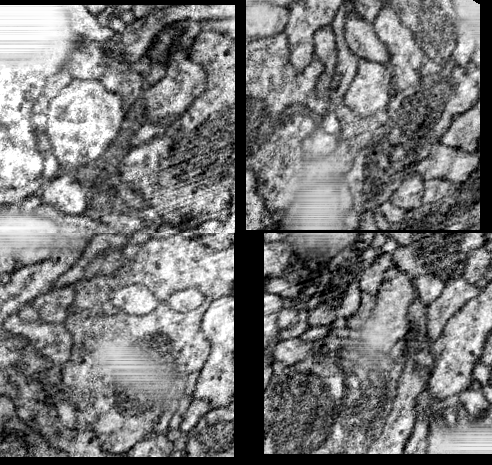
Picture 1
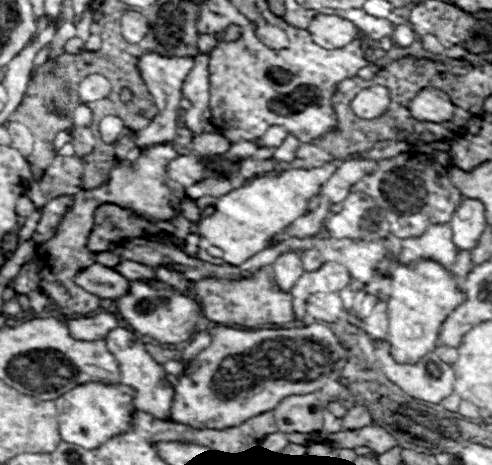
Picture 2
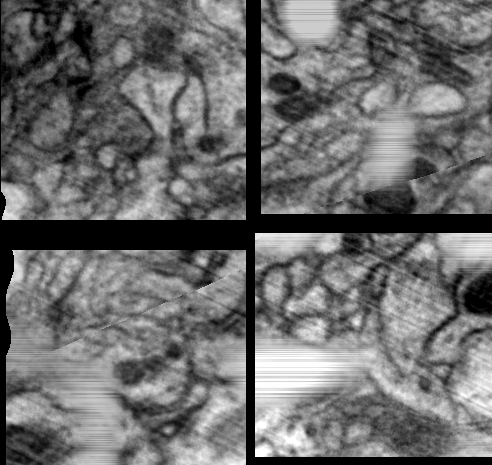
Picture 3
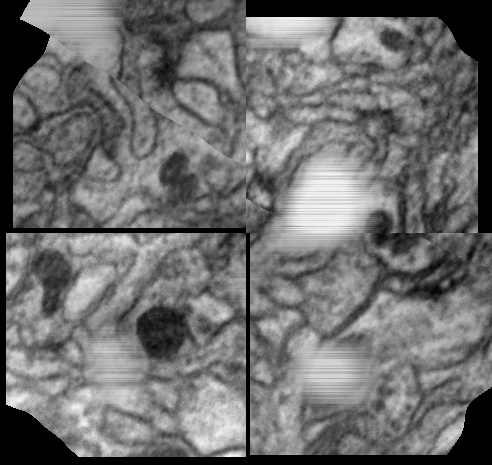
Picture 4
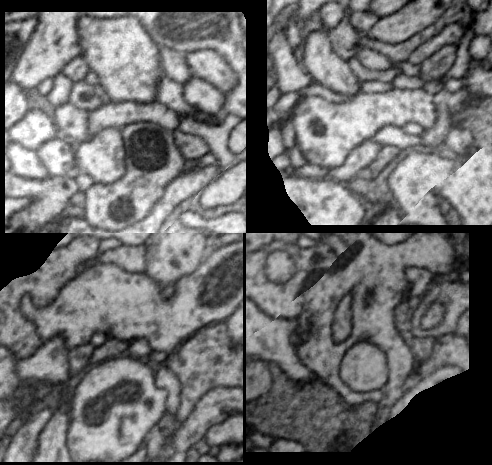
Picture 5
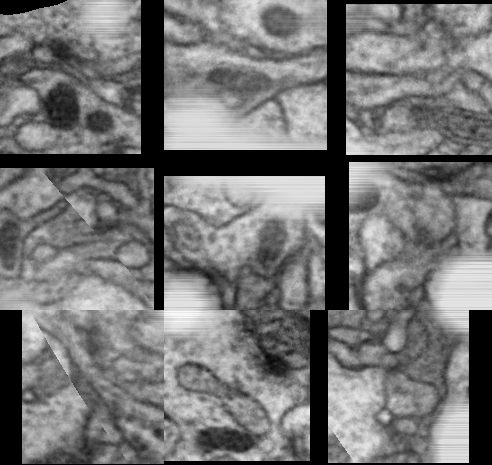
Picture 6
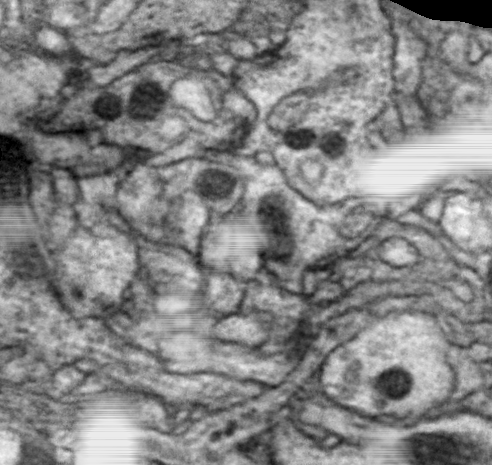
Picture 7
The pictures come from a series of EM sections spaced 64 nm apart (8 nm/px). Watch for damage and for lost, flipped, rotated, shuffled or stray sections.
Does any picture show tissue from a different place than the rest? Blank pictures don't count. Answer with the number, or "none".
1

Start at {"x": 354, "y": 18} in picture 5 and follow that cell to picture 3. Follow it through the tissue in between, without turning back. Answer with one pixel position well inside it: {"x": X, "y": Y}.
{"x": 123, "y": 304}

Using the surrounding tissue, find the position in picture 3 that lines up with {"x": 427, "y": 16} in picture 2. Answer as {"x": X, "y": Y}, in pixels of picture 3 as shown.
{"x": 428, "y": 12}

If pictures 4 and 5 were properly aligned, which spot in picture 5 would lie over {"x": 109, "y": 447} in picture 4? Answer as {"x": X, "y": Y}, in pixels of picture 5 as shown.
{"x": 225, "y": 47}

